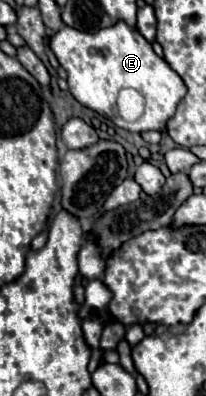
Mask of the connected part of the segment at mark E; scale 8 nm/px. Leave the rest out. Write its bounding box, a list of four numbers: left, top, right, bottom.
[51,22,187,132]

